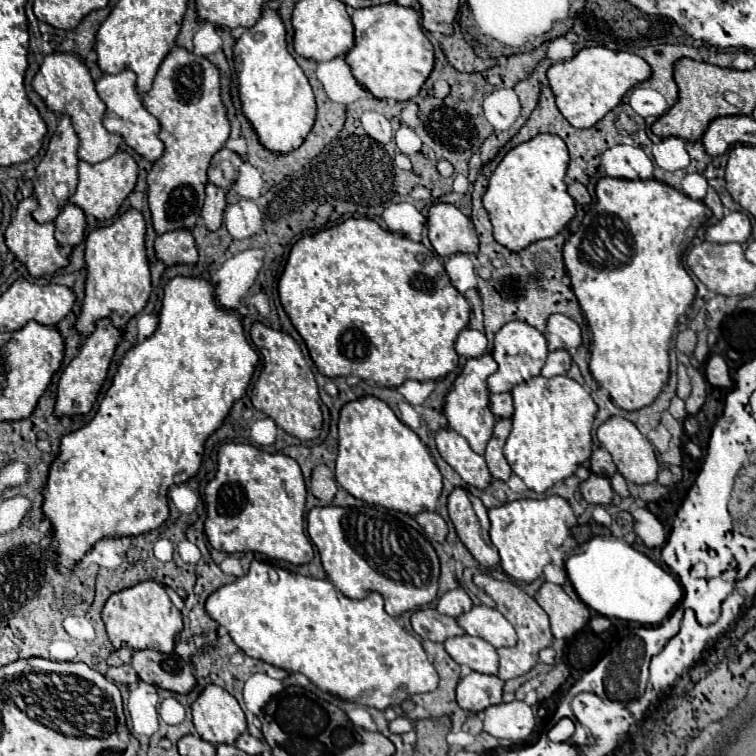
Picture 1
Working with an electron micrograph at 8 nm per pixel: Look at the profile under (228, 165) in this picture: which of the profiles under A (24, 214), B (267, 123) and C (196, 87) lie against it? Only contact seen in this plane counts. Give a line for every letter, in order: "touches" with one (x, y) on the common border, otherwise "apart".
A: apart
B: apart
C: touches (209, 163)

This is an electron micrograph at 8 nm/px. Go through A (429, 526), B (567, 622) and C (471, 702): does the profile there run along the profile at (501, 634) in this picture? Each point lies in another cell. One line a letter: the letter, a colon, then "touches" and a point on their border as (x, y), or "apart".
A: apart
B: apart
C: apart

